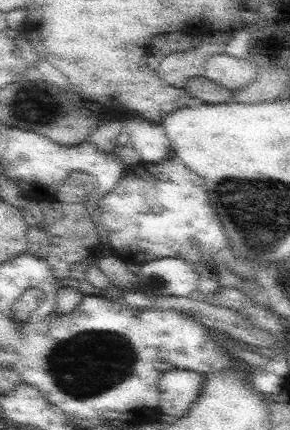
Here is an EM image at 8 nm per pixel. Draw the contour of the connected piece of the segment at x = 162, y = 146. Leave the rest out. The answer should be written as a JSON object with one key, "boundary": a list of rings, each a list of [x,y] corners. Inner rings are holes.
{"boundary":[[[132,117],[124,123],[124,129],[130,135],[130,145],[136,149],[140,163],[158,165],[172,155],[172,145],[164,125],[156,125],[142,117]]]}

